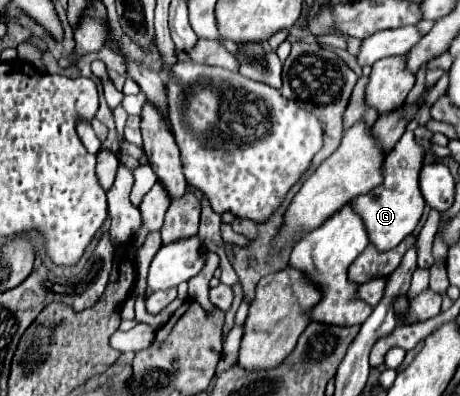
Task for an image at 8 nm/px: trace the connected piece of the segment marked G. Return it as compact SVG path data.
M406 130L404 136L394 146L394 150L384 158L382 164L384 182L352 202L352 208L360 214L364 222L370 244L374 244L374 248L380 252L396 248L408 234L412 234L412 230L416 228L422 216L426 204L418 190L418 174L422 168L422 158L424 158L424 148L414 142L414 133Z

